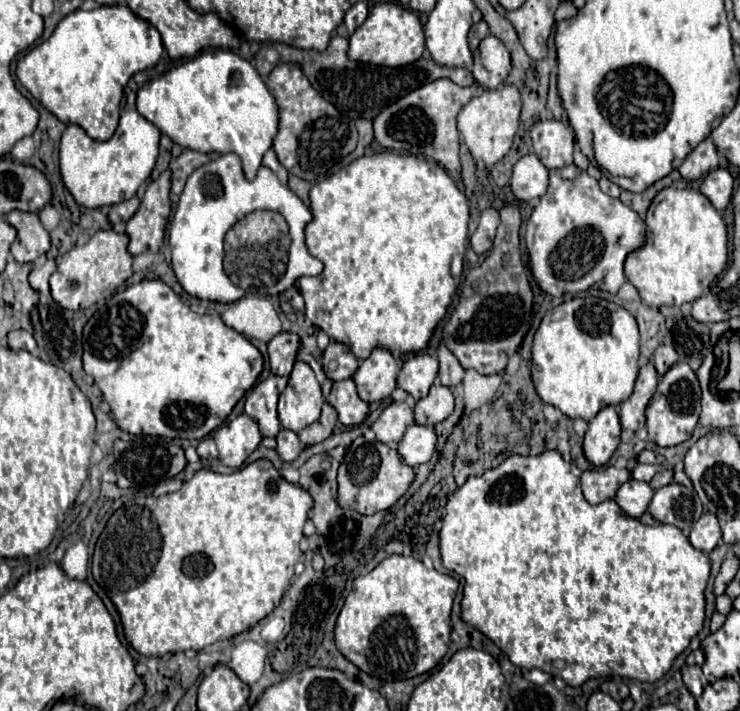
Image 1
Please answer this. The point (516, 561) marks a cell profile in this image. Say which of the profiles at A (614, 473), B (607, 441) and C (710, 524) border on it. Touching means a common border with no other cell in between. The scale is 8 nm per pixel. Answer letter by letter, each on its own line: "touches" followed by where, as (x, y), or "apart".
A: touches (586, 499)
B: apart
C: touches (695, 547)

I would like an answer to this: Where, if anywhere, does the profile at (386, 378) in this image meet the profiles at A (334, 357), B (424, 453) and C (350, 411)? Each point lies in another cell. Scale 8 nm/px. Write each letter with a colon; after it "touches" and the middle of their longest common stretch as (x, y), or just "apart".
A: touches (356, 370)
B: apart
C: touches (358, 394)

